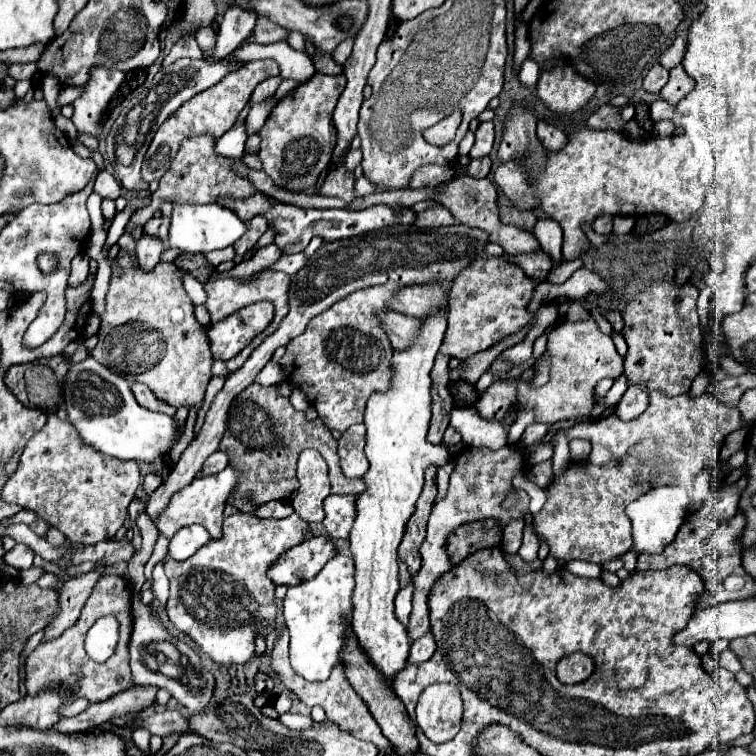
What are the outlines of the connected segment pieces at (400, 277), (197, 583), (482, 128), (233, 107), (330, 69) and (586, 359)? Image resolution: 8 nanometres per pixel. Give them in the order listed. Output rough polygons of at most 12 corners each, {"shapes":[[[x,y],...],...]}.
{"shapes":[[[391,225],[323,243],[289,313],[227,377],[147,517],[219,447],[231,401],[275,349],[353,291],[449,285],[485,255],[487,231]],[[227,517],[165,561],[171,623],[211,661],[249,663],[275,629],[279,555],[309,523]],[[494,123],[475,131],[471,158],[489,155],[495,139]],[[249,61],[183,103],[155,133],[143,181],[163,177],[183,139],[219,139],[253,89],[279,75]],[[319,51],[313,57],[317,73],[339,75],[343,67],[335,65],[331,55]],[[595,319],[557,323],[549,383],[519,383],[539,423],[589,417],[623,357]]]}

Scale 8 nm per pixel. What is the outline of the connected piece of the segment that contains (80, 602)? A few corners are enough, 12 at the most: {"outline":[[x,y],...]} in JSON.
{"outline":[[99,569],[75,575],[59,593],[63,613],[43,641],[59,637],[79,619],[99,583]]}

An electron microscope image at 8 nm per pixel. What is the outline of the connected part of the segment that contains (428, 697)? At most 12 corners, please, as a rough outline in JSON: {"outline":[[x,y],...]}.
{"outline":[[452,683],[421,694],[416,724],[433,743],[459,733],[463,701]]}

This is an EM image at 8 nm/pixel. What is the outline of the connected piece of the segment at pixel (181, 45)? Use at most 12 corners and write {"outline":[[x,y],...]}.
{"outline":[[195,37],[179,39],[161,67],[175,63],[181,57],[203,59],[203,51]]}

